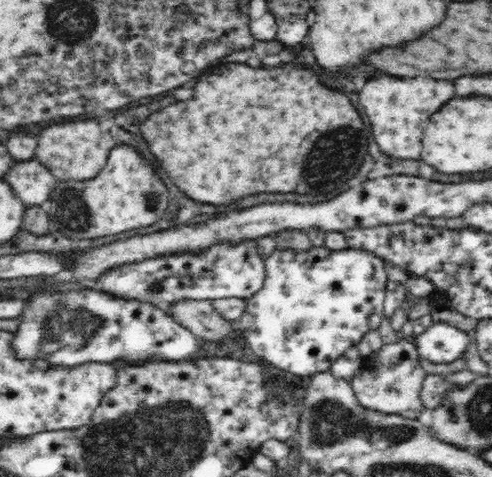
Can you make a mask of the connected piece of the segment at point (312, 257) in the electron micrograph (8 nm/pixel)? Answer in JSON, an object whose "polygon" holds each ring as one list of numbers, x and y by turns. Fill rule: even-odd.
{"polygon":[[312,247,308,252,296,254,291,250,276,249,266,260,263,287,246,299,244,314,239,318,240,329,254,354,264,364,296,376,309,377,332,367,352,346,357,346,368,333,377,330,384,321,384,301,388,274,382,258,348,247,330,250]]}

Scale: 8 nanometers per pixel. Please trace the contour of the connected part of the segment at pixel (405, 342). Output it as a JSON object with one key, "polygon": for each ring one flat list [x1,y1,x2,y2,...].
{"polygon":[[401,336,398,342,383,344,377,352,364,360,360,372,351,380,358,402,365,407,382,411,383,413,399,414,409,419,417,419,418,416,422,416,426,412,426,405,422,401,422,386,424,386,424,380,427,377,422,360,414,339]]}

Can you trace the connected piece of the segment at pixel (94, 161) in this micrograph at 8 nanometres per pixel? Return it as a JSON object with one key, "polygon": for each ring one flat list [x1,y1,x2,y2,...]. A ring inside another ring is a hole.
{"polygon":[[96,120,72,122,72,124,46,128,44,132,40,132,36,146,36,160,40,160,60,182,68,182,68,180,84,182,94,178,106,166,112,148,116,148,114,138,102,132]]}

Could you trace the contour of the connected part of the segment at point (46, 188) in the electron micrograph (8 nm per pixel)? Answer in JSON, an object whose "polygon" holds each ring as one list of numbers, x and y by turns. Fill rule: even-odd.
{"polygon":[[40,162,15,163,6,176,6,182,12,186,15,197,26,209,48,202,58,184]]}

